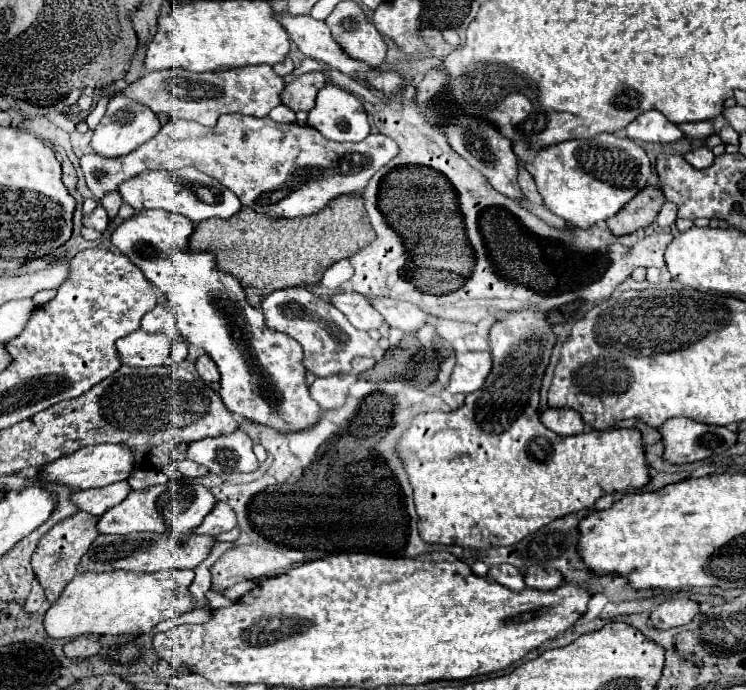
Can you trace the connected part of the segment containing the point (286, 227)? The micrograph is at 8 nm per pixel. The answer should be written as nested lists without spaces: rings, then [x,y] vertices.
[[[344,194],[334,198],[320,210],[308,218],[270,218],[266,214],[256,214],[252,208],[242,208],[240,214],[234,214],[228,220],[210,218],[208,222],[196,224],[190,236],[190,250],[208,250],[218,256],[218,266],[238,278],[244,288],[256,288],[262,296],[288,288],[288,286],[314,286],[320,282],[324,270],[328,270],[334,262],[342,258],[354,256],[358,250],[368,246],[376,238],[374,228],[370,226],[368,212],[364,208],[364,198],[360,194]]]

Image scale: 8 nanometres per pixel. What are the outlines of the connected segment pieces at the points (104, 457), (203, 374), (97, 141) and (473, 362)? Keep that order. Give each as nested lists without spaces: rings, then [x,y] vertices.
[[[98,444],[98,446],[86,446],[70,456],[64,456],[52,464],[46,464],[42,468],[42,478],[48,482],[68,484],[76,490],[88,490],[88,488],[100,488],[100,486],[108,486],[120,480],[128,480],[132,470],[134,470],[134,452],[128,446]]]
[[[204,354],[196,360],[196,370],[198,370],[198,374],[206,386],[210,386],[214,392],[220,390],[220,374],[218,374],[212,358],[208,358],[208,354]]]
[[[116,96],[114,100],[110,100],[106,116],[96,126],[92,140],[90,140],[90,148],[94,154],[100,154],[104,158],[122,158],[126,154],[130,154],[132,150],[136,150],[140,144],[148,142],[160,130],[160,126],[162,124],[152,110],[148,110],[146,106],[142,108],[140,104],[136,104],[132,100]]]
[[[466,352],[456,356],[456,366],[450,376],[450,384],[444,388],[450,394],[470,394],[478,390],[492,368],[492,356],[484,352]]]

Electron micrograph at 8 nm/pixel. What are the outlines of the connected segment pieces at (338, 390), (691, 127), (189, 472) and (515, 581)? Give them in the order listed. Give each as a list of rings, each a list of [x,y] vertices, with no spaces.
[[[332,374],[332,376],[316,378],[310,384],[310,394],[324,410],[340,408],[346,402],[348,388],[352,382],[356,382],[354,374]]]
[[[704,120],[704,122],[688,122],[688,124],[680,124],[678,126],[686,136],[692,136],[692,138],[706,138],[710,134],[714,134],[714,128],[712,128],[712,122]]]
[[[188,458],[180,460],[180,472],[186,476],[186,478],[198,478],[198,476],[206,476],[208,470],[202,466],[202,464],[196,464]]]
[[[508,564],[492,566],[492,568],[488,570],[488,580],[498,582],[498,584],[510,588],[510,590],[522,590],[522,588],[526,588],[524,576],[520,574],[520,570],[514,568],[514,566],[508,566]]]

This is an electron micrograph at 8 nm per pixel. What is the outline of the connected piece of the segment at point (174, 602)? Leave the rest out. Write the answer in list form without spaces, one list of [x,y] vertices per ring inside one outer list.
[[[160,570],[160,572],[82,572],[78,574],[60,600],[44,616],[44,628],[52,638],[74,638],[82,634],[98,636],[138,636],[148,634],[166,618],[178,618],[196,608],[190,592],[194,570]]]

